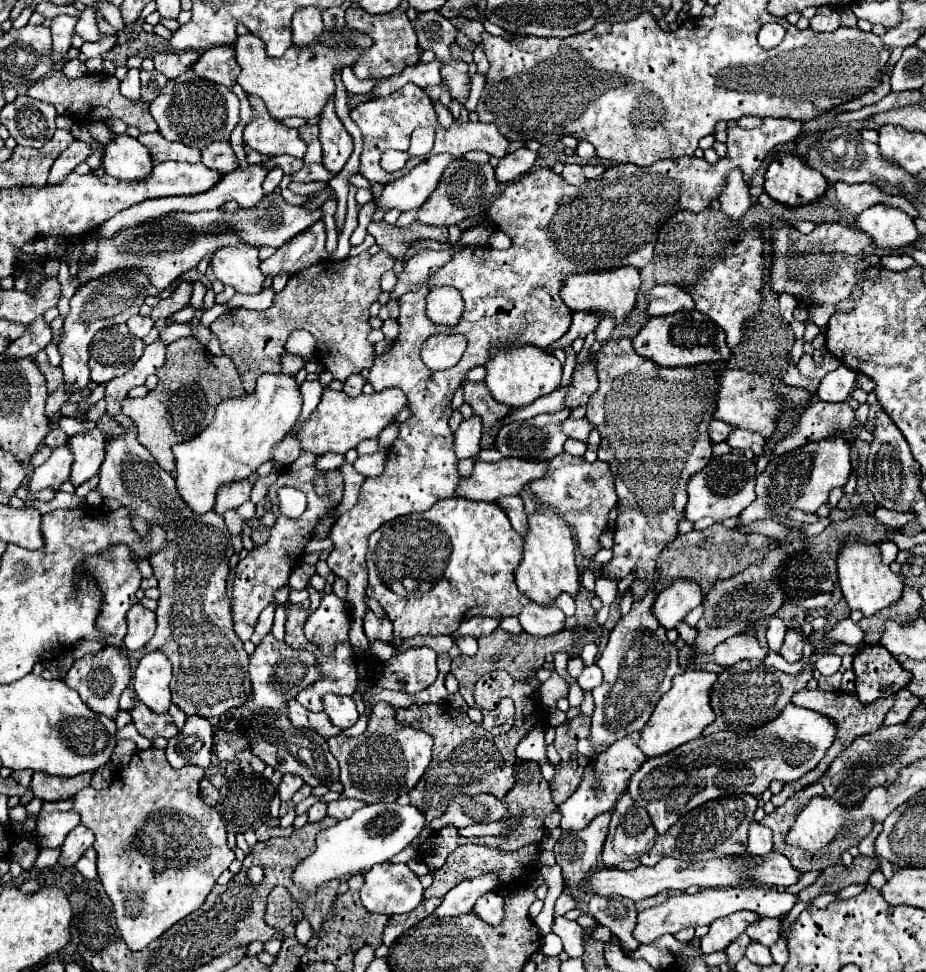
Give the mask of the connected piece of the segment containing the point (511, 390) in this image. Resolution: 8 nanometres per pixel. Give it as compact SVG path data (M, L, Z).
M535 346L491 350L491 360L485 366L485 384L495 402L507 404L509 408L523 408L541 396L551 394L561 384L561 362Z

